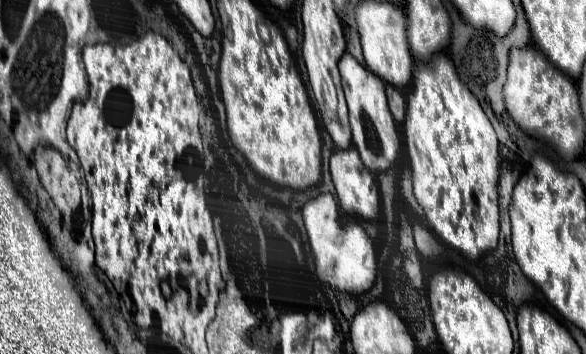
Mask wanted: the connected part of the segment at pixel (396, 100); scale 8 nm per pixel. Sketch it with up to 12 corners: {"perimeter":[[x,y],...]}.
{"perimeter":[[386,87],[388,107],[394,119],[402,123],[406,101],[398,89]]}

